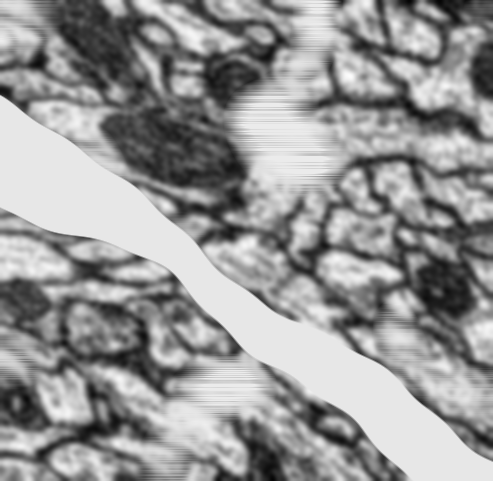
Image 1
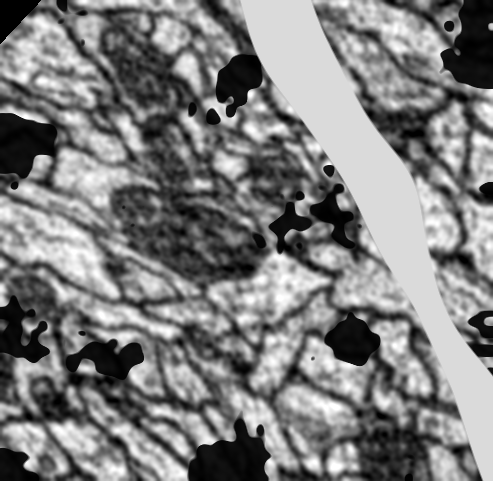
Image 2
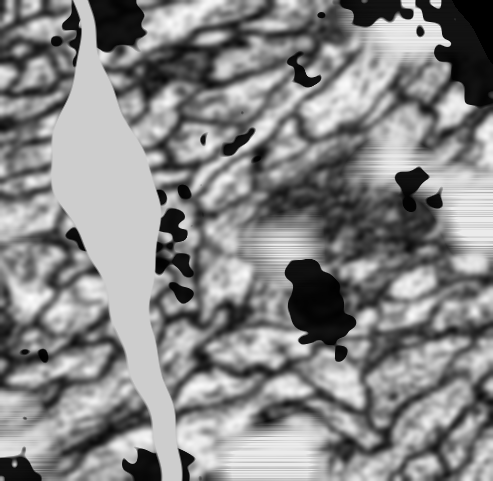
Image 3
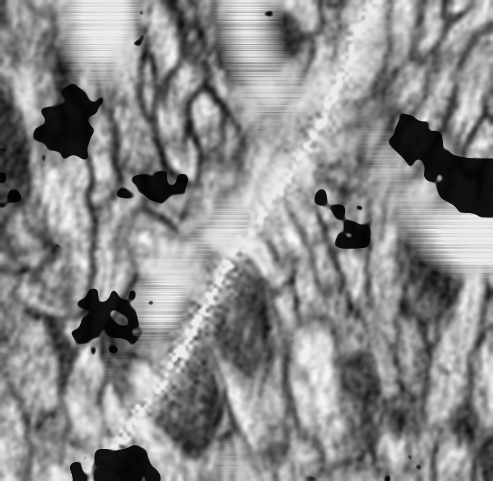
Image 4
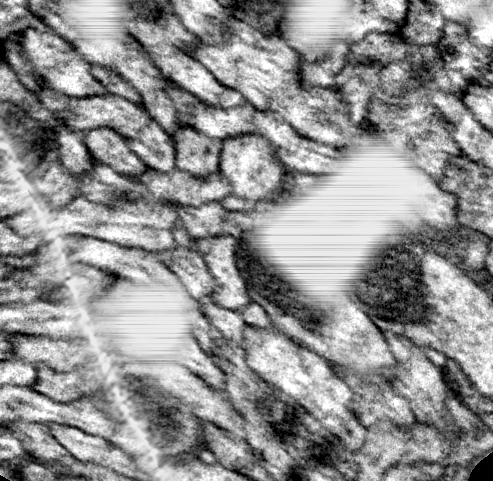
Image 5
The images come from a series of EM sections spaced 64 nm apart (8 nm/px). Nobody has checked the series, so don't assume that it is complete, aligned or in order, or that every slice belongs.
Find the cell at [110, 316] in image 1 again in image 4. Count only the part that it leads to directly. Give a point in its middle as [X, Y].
[412, 350]

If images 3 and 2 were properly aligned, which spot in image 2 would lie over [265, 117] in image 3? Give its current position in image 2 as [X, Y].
[140, 323]

